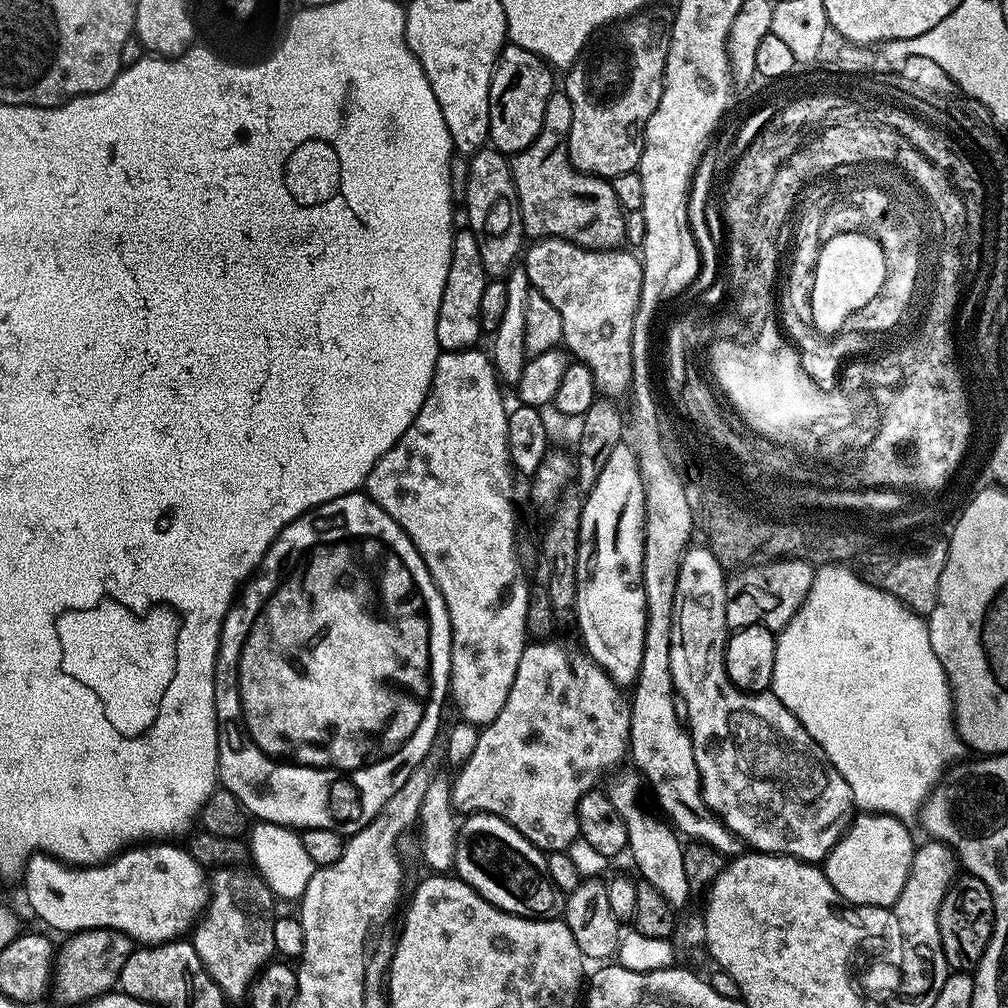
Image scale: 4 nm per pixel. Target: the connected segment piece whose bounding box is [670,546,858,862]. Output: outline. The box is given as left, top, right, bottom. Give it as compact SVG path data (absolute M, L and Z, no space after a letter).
M708 546L689 547L678 570L678 590L674 590L670 670L692 737L700 792L709 810L749 849L792 856L795 860L823 862L857 815L854 794L850 786L846 786L846 778L842 778L830 758L826 758L822 746L806 734L796 715L786 710L777 696L771 691L744 692L730 682L724 669L724 647L728 645L730 635L724 605L725 583L726 571L712 549Z

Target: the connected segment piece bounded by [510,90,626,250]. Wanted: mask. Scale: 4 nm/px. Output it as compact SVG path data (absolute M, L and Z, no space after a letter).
M554 90L546 102L542 130L526 150L511 157L512 181L518 194L524 234L528 238L556 237L582 248L616 250L625 243L626 213L603 176L578 171L568 157L574 106L563 90Z

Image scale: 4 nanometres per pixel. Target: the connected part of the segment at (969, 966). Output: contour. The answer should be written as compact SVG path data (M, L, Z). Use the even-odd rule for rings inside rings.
M971 874L957 875L938 910L938 948L944 952L944 963L953 972L975 973L996 925L996 911L986 882Z

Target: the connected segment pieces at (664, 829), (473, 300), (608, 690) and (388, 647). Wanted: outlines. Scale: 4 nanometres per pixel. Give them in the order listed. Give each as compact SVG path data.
M629 770L622 773L612 785L607 785L606 791L614 802L614 810L618 810L618 814L622 814L622 822L626 822L627 851L632 852L632 860L640 871L639 879L654 886L654 890L658 890L672 904L673 909L680 910L680 907L690 899L686 869L682 866L684 844L671 823L665 822L655 811L647 812L640 805L640 784L642 788L641 777L635 771Z
M471 230L457 231L452 238L450 254L450 274L446 274L446 290L442 290L442 306L438 306L438 342L446 352L463 352L466 348L479 345L482 329L480 326L480 307L482 290L489 282L488 271L482 262L482 253Z
M528 642L518 658L514 686L506 694L506 706L494 722L479 729L474 754L455 773L452 781L452 807L457 813L489 812L514 826L535 848L549 854L567 852L580 835L576 806L582 794L593 791L606 768L612 767L629 751L629 697L622 693L607 672L597 664L572 668L568 652L557 642Z
M363 491L339 496L330 502L319 504L317 508L311 508L309 512L303 512L299 518L287 524L276 535L274 542L266 550L266 554L256 567L256 571L244 581L236 599L232 601L230 610L226 610L226 618L222 622L222 630L218 638L218 654L214 662L214 710L218 726L218 766L220 767L218 780L222 788L229 791L237 799L249 817L256 819L257 816L258 819L265 820L265 825L268 826L282 824L293 830L325 828L341 834L357 832L379 816L382 806L386 806L386 802L390 802L390 798L394 798L394 794L398 794L398 790L404 785L406 778L410 778L410 774L415 768L428 757L428 751L432 748L432 744L420 744L420 746L412 748L412 746L408 746L408 743L412 740L412 736L416 736L416 732L420 732L420 728L424 724L424 716L428 716L428 708L432 708L434 703L432 696L441 696L445 701L449 699L452 666L440 666L438 660L432 662L432 608L428 608L428 596L424 596L424 588L420 588L420 580L416 580L416 576L412 576L412 568L408 568L406 563L406 561L412 560L412 566L414 566L414 560L420 557L418 550L411 545L410 538L400 529L398 522L394 522L394 518L390 518L390 514L386 514L386 510L382 510L382 506L378 506Z

